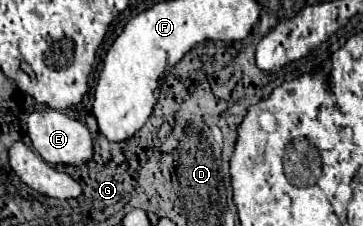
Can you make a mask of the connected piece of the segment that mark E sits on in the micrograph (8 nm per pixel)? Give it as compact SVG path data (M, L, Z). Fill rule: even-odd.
M48 109L48 111L34 111L28 117L28 135L32 141L32 147L40 153L40 157L50 165L72 165L80 167L88 163L94 155L94 143L88 127L78 121L70 119L60 111Z

